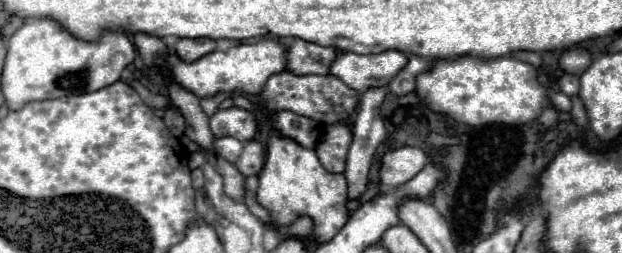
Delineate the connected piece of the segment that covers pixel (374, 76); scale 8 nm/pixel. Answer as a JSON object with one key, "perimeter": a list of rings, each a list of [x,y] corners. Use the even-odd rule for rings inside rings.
{"perimeter":[[[386,50],[380,54],[342,52],[332,62],[330,72],[340,76],[346,86],[362,94],[368,88],[386,86],[406,64],[408,58],[398,50]]]}

